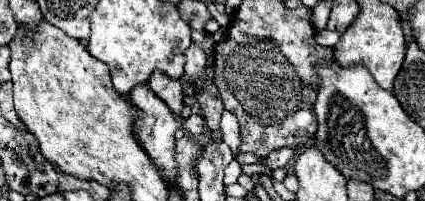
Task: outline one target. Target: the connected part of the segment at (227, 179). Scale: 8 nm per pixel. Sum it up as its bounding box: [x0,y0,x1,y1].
[224,159,242,185]

